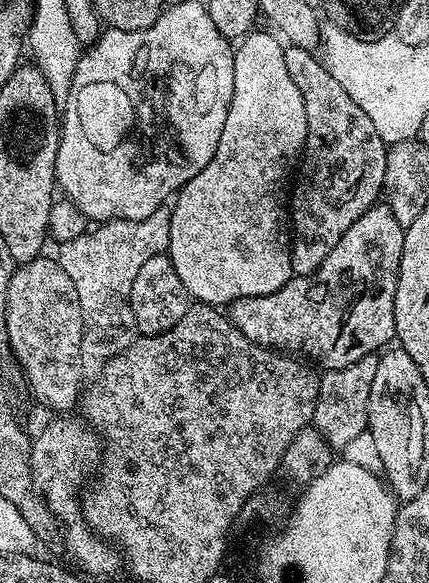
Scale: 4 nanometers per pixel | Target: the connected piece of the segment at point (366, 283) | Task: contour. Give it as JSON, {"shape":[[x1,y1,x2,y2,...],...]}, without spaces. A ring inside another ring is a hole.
{"shape":[[378,202,355,221,351,230,343,234,343,238,339,238,335,250,323,258,323,262,310,276,294,275,283,287,266,296,248,296,234,300,228,305,227,315,248,340,261,344,264,348,286,354,300,354,302,357,310,356,305,358,314,365,322,364,322,369,325,370,351,366,351,362,359,362,359,358,380,353,394,339,397,330,395,290,404,237,405,228,399,224,387,203]]}

